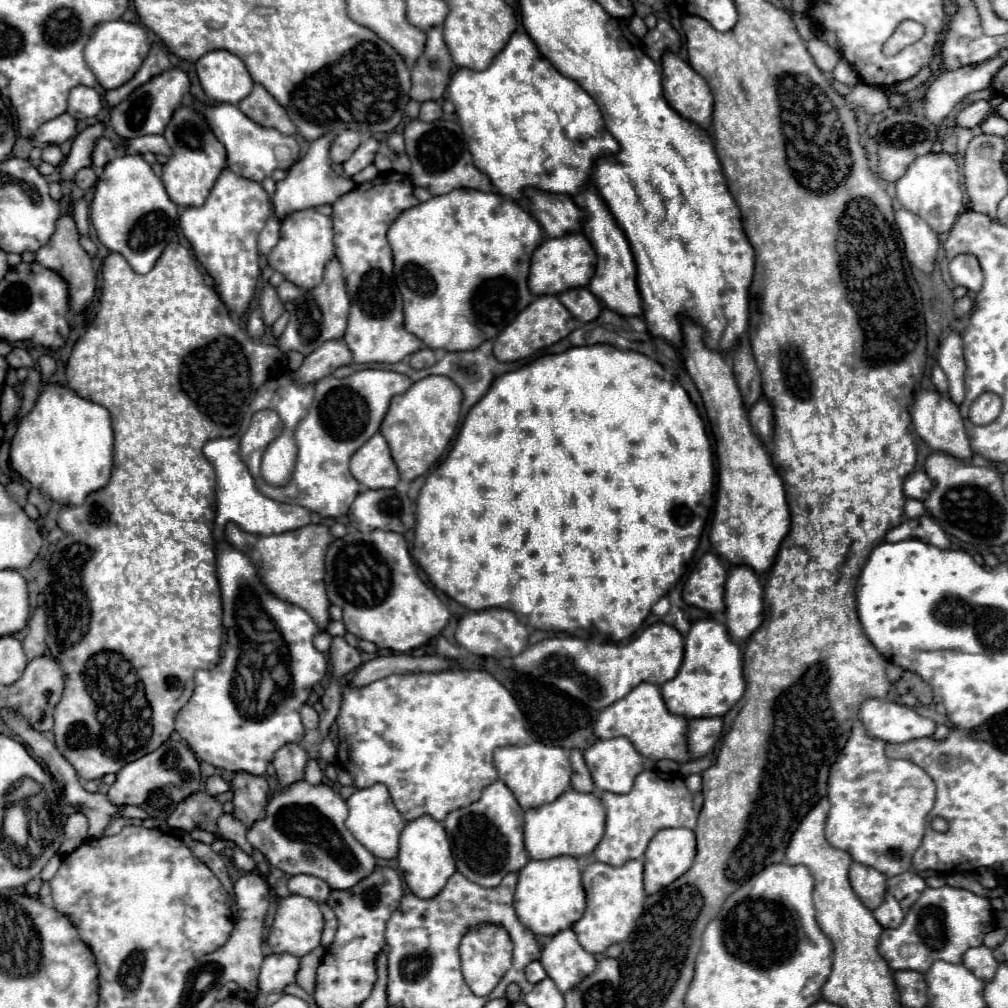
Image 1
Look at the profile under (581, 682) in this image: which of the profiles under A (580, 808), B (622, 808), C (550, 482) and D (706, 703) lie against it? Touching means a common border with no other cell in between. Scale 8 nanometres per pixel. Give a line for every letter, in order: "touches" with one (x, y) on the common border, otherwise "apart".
A: apart
B: apart
C: touches (633, 635)
D: touches (679, 666)

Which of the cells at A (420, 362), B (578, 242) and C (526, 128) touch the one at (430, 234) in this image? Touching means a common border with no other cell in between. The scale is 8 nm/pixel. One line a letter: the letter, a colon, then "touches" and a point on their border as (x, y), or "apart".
A: touches (430, 348)
B: touches (529, 269)
C: touches (509, 197)

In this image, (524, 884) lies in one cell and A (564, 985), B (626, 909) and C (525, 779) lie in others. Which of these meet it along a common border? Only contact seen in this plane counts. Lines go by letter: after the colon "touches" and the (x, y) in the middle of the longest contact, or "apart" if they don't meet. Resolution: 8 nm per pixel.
A: touches (561, 930)
B: touches (585, 895)
C: apart

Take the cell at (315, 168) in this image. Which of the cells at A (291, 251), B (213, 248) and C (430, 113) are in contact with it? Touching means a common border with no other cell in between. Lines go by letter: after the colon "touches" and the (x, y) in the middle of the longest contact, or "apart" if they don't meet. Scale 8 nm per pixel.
A: touches (299, 210)
B: touches (272, 205)
C: apart

